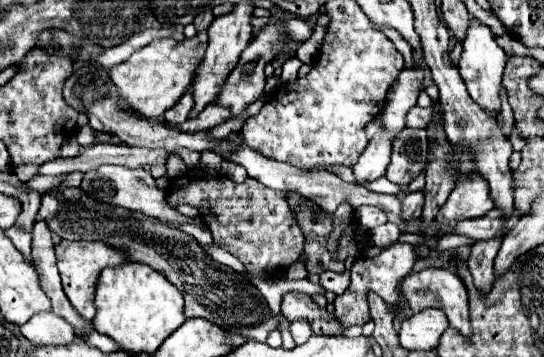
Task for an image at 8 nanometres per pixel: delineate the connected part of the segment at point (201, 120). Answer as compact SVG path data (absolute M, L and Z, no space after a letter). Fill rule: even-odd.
M208 105L204 107L204 111L200 111L200 115L196 119L186 119L184 123L168 123L170 127L176 127L178 131L206 131L214 125L220 125L224 119L228 117L228 111L224 111L224 107L220 105Z

